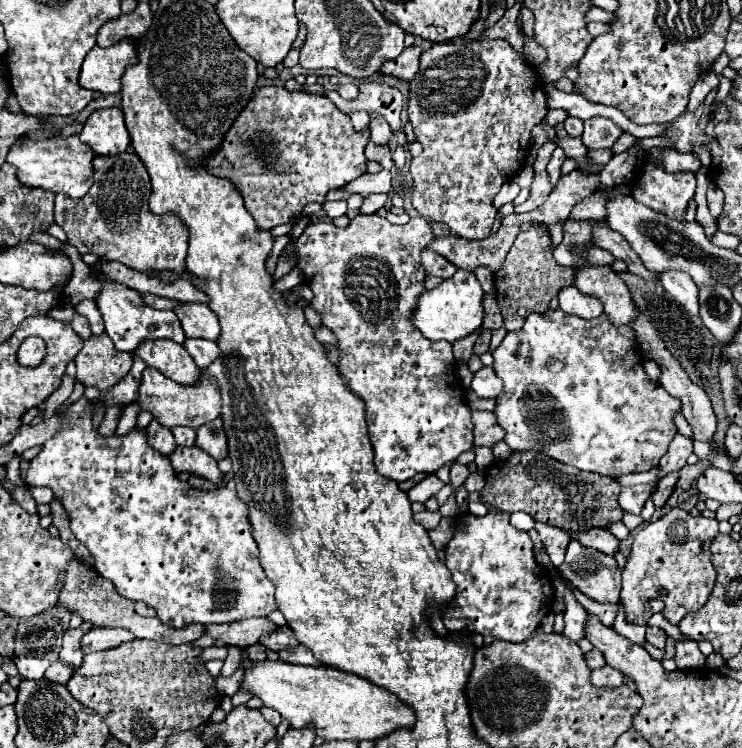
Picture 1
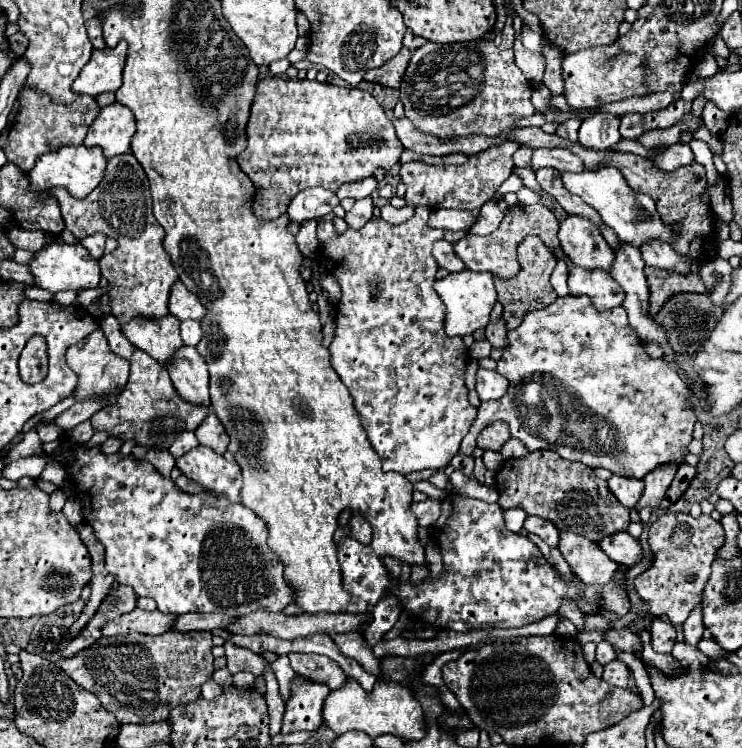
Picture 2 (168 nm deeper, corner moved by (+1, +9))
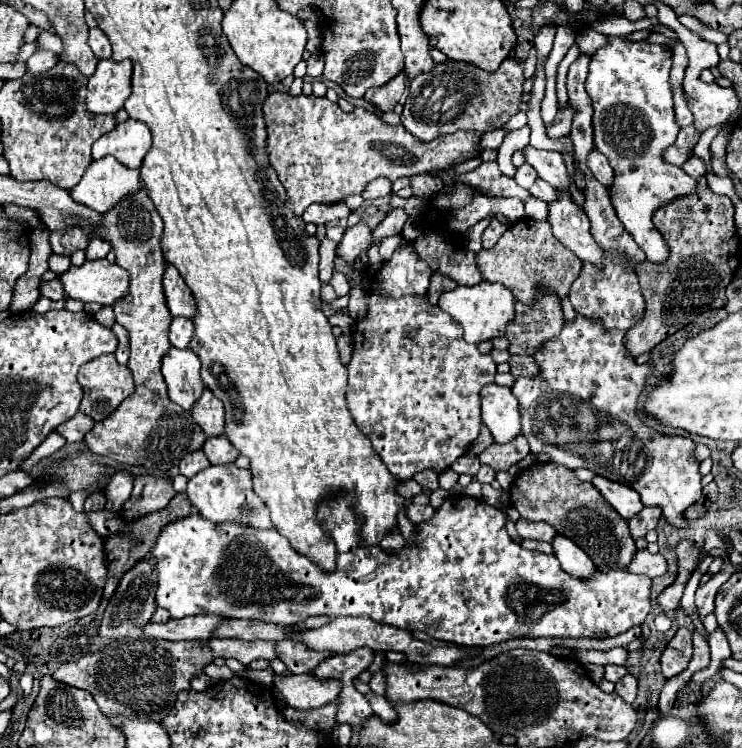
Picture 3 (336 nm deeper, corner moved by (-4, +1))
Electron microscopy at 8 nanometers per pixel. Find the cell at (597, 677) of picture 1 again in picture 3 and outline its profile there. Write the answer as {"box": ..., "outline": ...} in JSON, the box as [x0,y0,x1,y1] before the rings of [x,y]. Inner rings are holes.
{"box":[615,674,637,704],"outline":[[[627,674],[621,682],[617,682],[615,694],[619,694],[627,704],[633,704],[633,700],[637,696],[637,680],[631,674]]]}

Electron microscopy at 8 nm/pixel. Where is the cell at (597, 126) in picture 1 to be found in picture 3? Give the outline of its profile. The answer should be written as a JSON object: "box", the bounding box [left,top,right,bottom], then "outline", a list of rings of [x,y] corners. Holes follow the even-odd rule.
{"box":[587,148,613,188],"outline":[[[597,148],[591,150],[591,154],[589,154],[589,158],[587,158],[587,164],[589,164],[591,172],[595,174],[595,178],[597,178],[603,186],[609,188],[611,182],[613,182],[613,170],[611,170],[607,158],[603,158],[603,154],[601,154]]]}

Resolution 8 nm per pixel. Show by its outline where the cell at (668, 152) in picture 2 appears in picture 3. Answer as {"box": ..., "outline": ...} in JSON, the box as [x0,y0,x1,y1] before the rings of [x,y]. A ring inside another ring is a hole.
{"box":[681,156,707,178],"outline":[[[693,156],[693,158],[689,158],[683,166],[681,166],[689,176],[693,176],[693,178],[699,178],[699,176],[705,176],[707,174],[707,168],[705,168],[705,162],[703,160],[699,160],[697,156]]]}

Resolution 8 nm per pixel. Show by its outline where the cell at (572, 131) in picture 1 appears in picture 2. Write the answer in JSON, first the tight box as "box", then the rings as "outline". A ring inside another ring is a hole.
{"box":[556,118,582,140],"outline":[[[572,118],[572,120],[566,120],[566,122],[562,122],[560,126],[558,126],[558,130],[556,130],[556,134],[558,136],[562,136],[562,138],[568,138],[568,140],[578,140],[578,126],[582,124],[582,120],[580,118]]]}

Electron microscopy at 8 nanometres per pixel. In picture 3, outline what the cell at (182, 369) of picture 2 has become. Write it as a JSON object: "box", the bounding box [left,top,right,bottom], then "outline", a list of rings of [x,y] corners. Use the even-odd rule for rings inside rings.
{"box":[191,390,225,436],"outline":[[[205,390],[203,396],[191,410],[193,420],[203,428],[205,436],[221,436],[225,434],[225,410],[223,402],[219,402],[211,390]]]}

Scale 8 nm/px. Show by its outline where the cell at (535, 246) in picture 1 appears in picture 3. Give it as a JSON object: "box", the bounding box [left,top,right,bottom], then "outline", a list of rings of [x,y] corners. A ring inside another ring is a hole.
{"box":[505,294,563,356],"outline":[[[541,294],[535,306],[515,304],[515,318],[507,326],[505,338],[509,340],[509,352],[521,356],[535,356],[543,342],[559,336],[563,328],[563,310],[555,294]]]}

